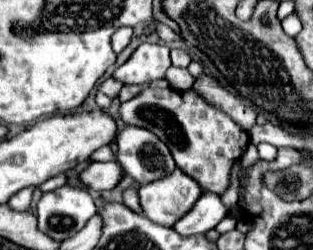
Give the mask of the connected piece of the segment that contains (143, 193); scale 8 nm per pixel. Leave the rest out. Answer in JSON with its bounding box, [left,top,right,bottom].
[139,169,201,227]

